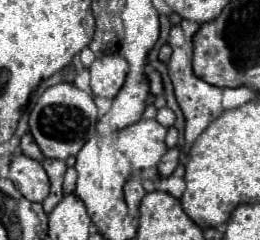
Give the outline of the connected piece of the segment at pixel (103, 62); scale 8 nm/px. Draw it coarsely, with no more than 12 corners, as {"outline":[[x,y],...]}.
{"outline":[[121,53],[91,65],[93,95],[115,99],[129,73]]}

